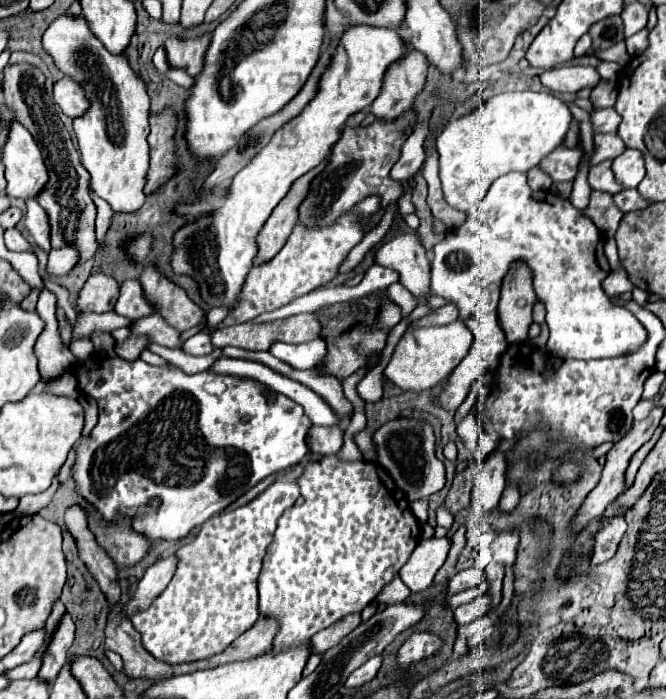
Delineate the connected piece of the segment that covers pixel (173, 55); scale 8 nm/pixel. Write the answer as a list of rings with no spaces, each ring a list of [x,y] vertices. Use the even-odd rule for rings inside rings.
[[[204,33],[202,37],[190,37],[190,39],[180,39],[180,37],[168,37],[164,43],[164,49],[168,53],[168,61],[174,67],[186,69],[192,77],[196,77],[202,69],[202,59],[208,49],[210,35]]]

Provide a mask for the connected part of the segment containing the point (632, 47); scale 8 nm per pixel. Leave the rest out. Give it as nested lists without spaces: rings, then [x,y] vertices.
[[[644,27],[644,31],[638,31],[638,33],[634,33],[634,37],[626,39],[626,47],[628,47],[628,53],[632,57],[640,55],[640,51],[646,49],[646,45],[648,45],[648,33],[650,33],[648,27]]]

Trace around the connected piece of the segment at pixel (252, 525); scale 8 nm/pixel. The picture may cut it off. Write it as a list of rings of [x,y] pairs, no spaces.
[[[300,463],[290,465],[276,473],[276,481],[258,497],[254,497],[248,505],[238,507],[234,511],[216,515],[208,519],[198,537],[182,545],[182,549],[176,551],[178,565],[176,573],[172,577],[172,583],[154,599],[150,609],[136,613],[130,621],[136,627],[136,631],[142,637],[142,645],[148,653],[152,653],[156,659],[176,665],[176,663],[190,663],[198,659],[212,657],[220,651],[224,651],[236,637],[240,637],[246,629],[250,629],[258,619],[258,591],[256,591],[256,579],[260,573],[262,559],[266,555],[268,545],[272,543],[272,535],[276,531],[276,523],[280,515],[294,505],[294,501],[300,497],[298,479],[302,475],[304,467]]]

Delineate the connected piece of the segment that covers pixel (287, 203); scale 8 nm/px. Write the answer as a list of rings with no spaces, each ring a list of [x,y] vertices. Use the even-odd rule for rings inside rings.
[[[328,161],[320,163],[314,171],[308,171],[306,175],[302,175],[300,179],[294,181],[294,185],[290,187],[288,195],[278,203],[278,207],[272,211],[270,219],[266,221],[266,225],[262,227],[262,231],[258,233],[258,255],[254,259],[254,263],[262,263],[272,259],[282,245],[286,243],[290,231],[294,229],[296,221],[298,221],[298,207],[302,205],[302,199],[306,199],[308,191],[310,191],[310,179],[314,179],[314,175],[318,175],[318,171],[326,165]]]

